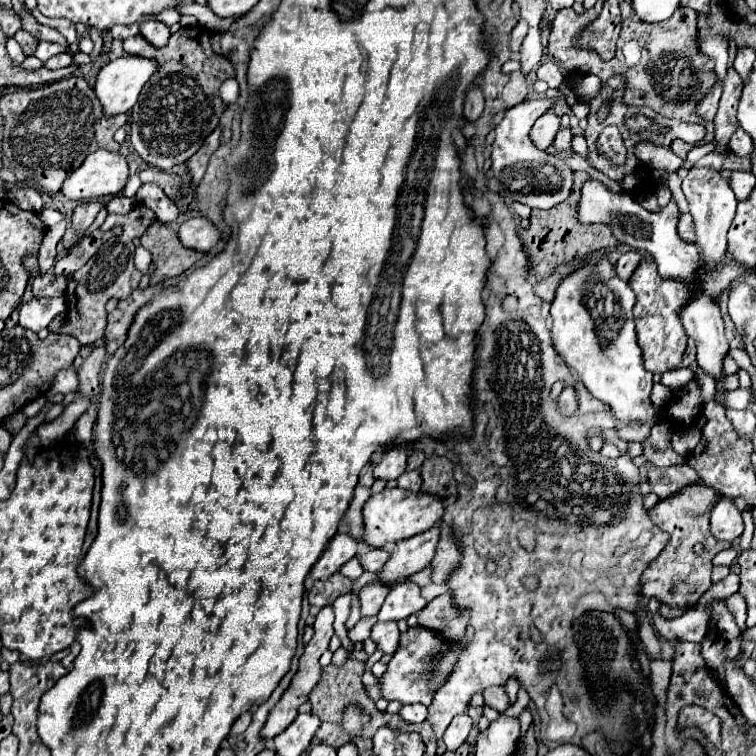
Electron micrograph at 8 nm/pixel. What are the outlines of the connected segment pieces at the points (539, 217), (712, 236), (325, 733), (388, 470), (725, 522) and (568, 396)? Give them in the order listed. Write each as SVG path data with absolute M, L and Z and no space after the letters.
M576 171L573 175L573 188L568 200L556 204L550 210L532 210L530 214L530 226L520 228L518 236L524 244L524 252L528 256L528 274L542 282L548 278L560 264L580 262L590 258L598 252L610 252L618 246L616 238L612 236L610 228L604 224L604 230L592 230L594 226L584 226L576 220L576 204L580 201L580 190L586 181L585 171Z
M690 168L682 182L682 190L694 218L694 234L696 246L700 248L700 258L708 270L714 270L726 254L726 232L736 216L736 196L714 168Z
M320 724L320 730L316 732L310 748L318 744L330 744L334 748L340 748L342 742L346 742L346 734L340 732L340 724Z
M390 448L388 454L384 456L384 460L380 464L376 464L374 478L396 480L406 470L406 460L408 460L410 450L412 448Z
M728 498L718 500L718 504L712 508L710 514L710 528L716 540L726 540L726 542L734 542L742 534L744 522L740 510L734 506L732 500Z
M564 388L562 394L558 396L558 402L556 402L556 410L562 414L562 416L572 416L576 412L578 404L576 404L576 394L572 388Z

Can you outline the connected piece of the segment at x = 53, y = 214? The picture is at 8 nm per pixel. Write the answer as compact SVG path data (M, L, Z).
M44 208L44 210L40 210L40 218L42 218L42 222L44 222L48 228L52 228L52 226L56 226L60 220L64 220L64 216L62 216L58 210L54 210L54 208Z

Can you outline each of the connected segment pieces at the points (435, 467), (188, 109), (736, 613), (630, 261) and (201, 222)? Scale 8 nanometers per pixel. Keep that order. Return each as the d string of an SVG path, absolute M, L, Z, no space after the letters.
M436 452L424 460L422 468L422 492L436 494L440 498L448 498L456 494L458 482L454 480L454 462Z
M202 26L180 28L162 48L152 46L140 34L130 36L124 40L124 52L156 58L160 62L158 72L146 82L136 106L130 110L134 118L130 140L144 162L168 172L196 154L204 138L218 126L226 110L226 102L220 100L218 88L224 80L234 78L232 64L212 50L210 30Z
M732 594L730 598L726 598L726 606L730 610L730 614L734 616L736 624L740 630L746 630L746 602L740 594Z
M638 252L622 254L620 260L616 262L616 276L620 276L624 282L628 282L638 264L640 264L640 254Z
M198 216L198 218L190 218L186 220L182 226L180 226L180 232L178 232L182 244L186 248L194 248L194 250L200 250L200 252L208 252L212 250L212 246L218 244L222 232L204 216Z

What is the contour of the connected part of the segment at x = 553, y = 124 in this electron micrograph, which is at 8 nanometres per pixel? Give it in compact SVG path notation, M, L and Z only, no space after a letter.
M546 112L544 116L540 116L536 120L536 124L532 126L532 132L530 132L532 142L536 144L536 148L546 150L552 144L554 134L558 132L558 128L560 128L560 118L554 112Z

